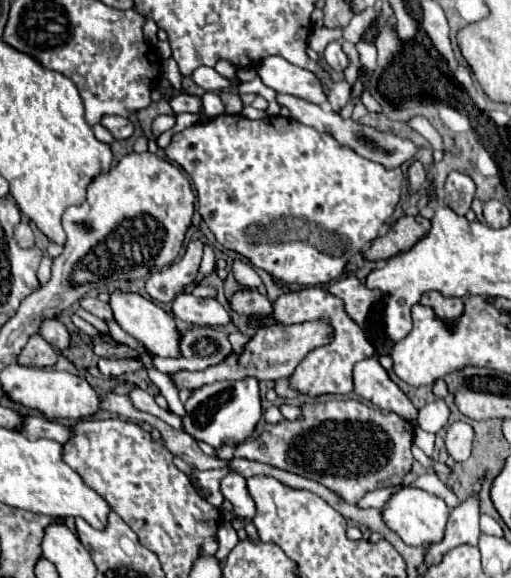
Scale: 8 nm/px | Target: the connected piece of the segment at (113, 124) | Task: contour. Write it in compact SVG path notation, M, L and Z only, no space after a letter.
M103 117L101 125L109 129L115 139L127 139L133 135L133 123L125 117Z

